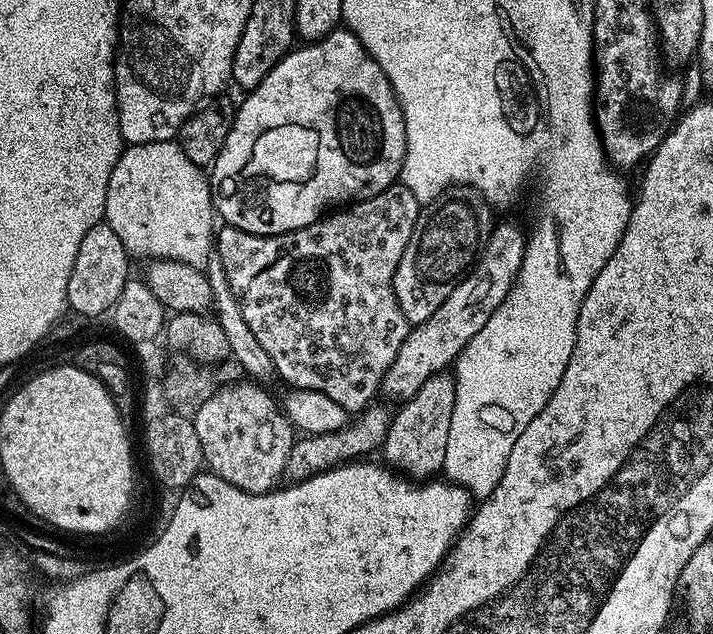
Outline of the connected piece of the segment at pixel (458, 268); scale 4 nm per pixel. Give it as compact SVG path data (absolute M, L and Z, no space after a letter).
M464 188L462 194L464 196L448 194L423 205L410 234L410 242L406 242L406 250L402 250L398 270L394 270L392 289L409 325L426 322L426 318L450 298L450 290L461 284L472 271L492 234L492 205L475 188Z

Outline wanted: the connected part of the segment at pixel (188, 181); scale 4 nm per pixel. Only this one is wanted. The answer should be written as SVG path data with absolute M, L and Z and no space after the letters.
M176 140L130 144L110 174L104 220L133 257L173 260L200 268L214 252L213 191L205 169L190 162Z

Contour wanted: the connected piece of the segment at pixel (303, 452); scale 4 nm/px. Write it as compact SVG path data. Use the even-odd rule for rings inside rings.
M373 402L364 409L363 412L357 412L349 419L344 427L339 428L336 432L330 434L318 434L310 436L301 435L295 441L290 450L290 454L286 458L286 466L284 467L284 476L289 481L295 482L305 480L311 476L322 474L331 468L337 468L345 462L356 462L361 458L368 458L372 451L383 449L384 439L390 430L390 422L393 413L387 412L380 405L380 402Z

